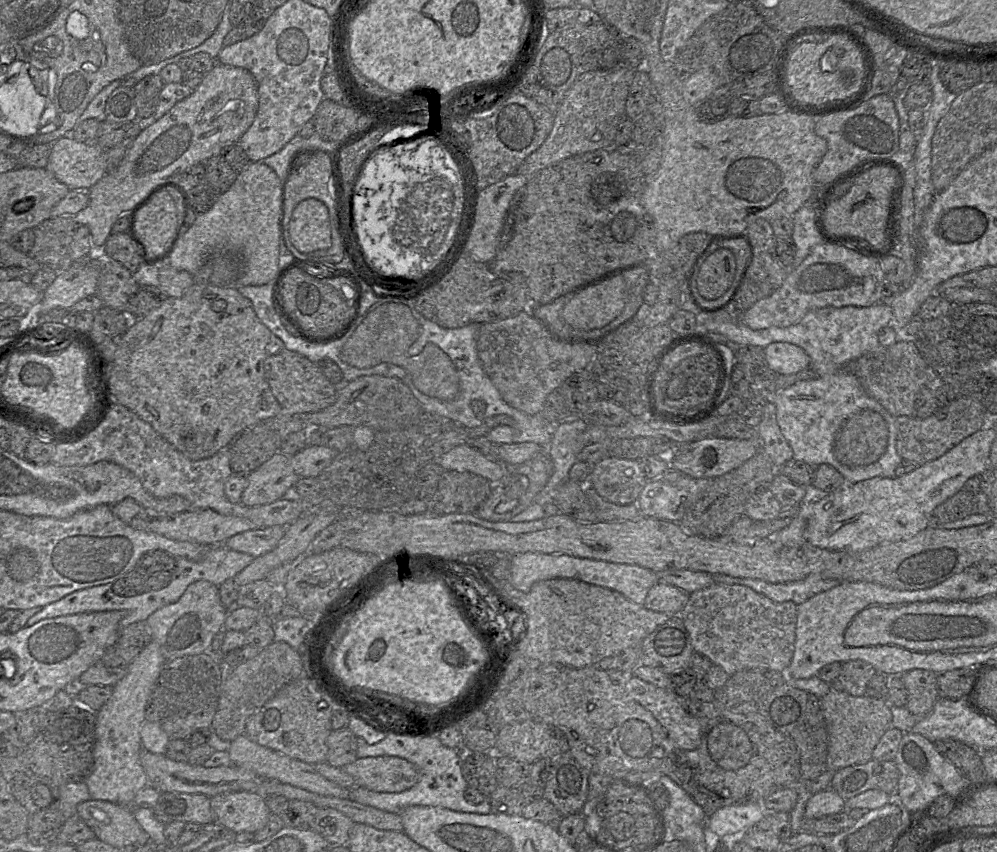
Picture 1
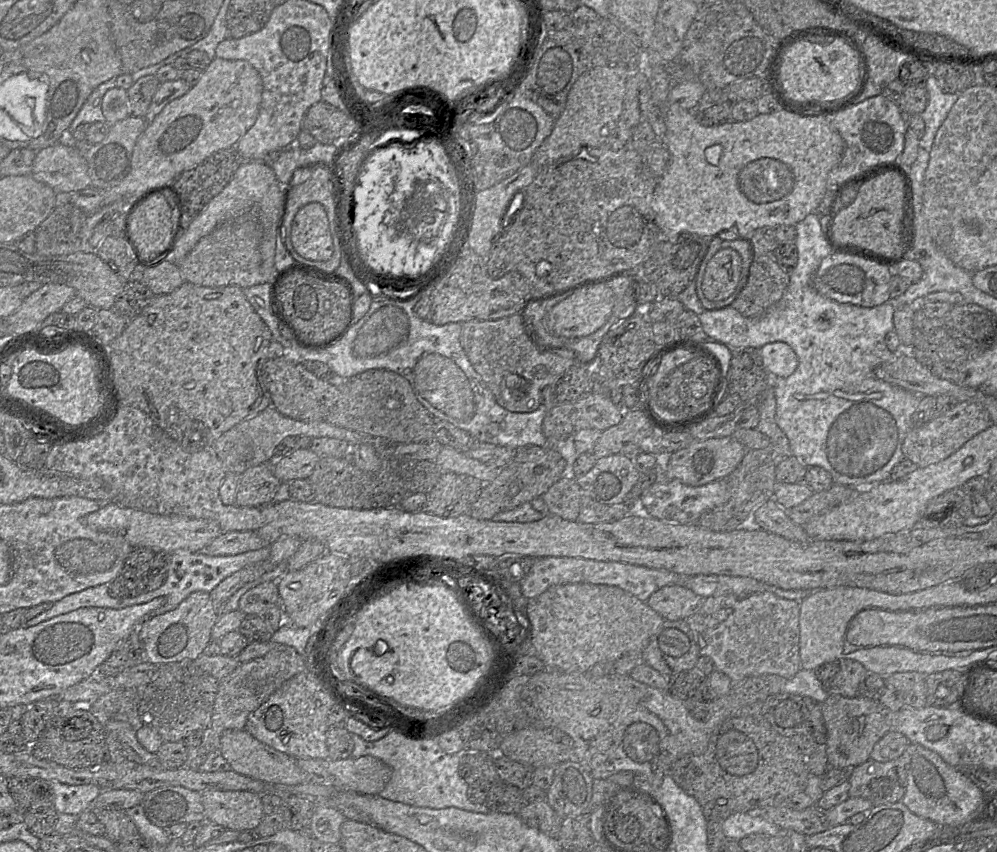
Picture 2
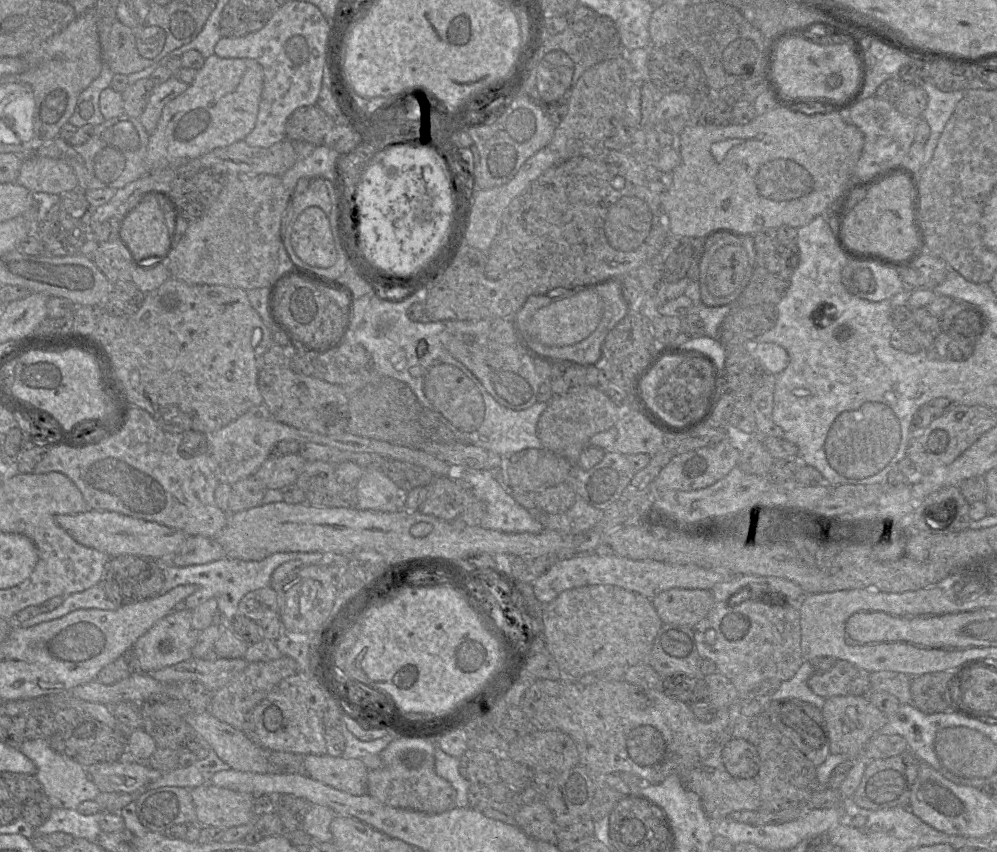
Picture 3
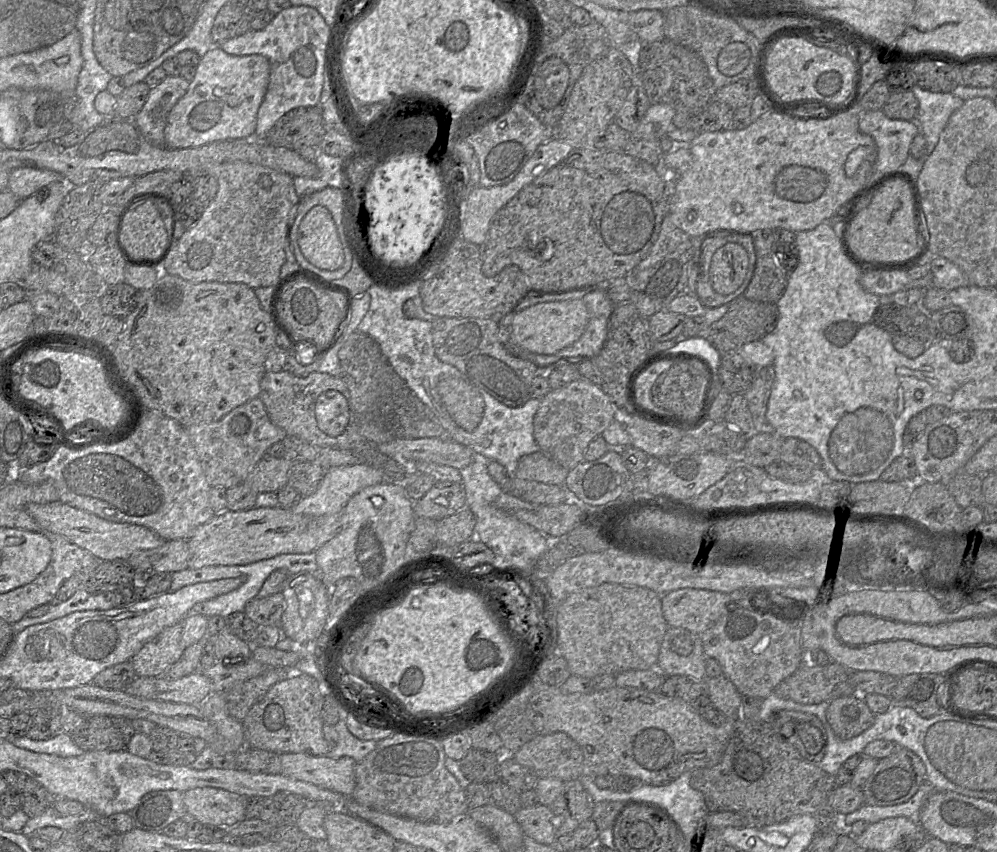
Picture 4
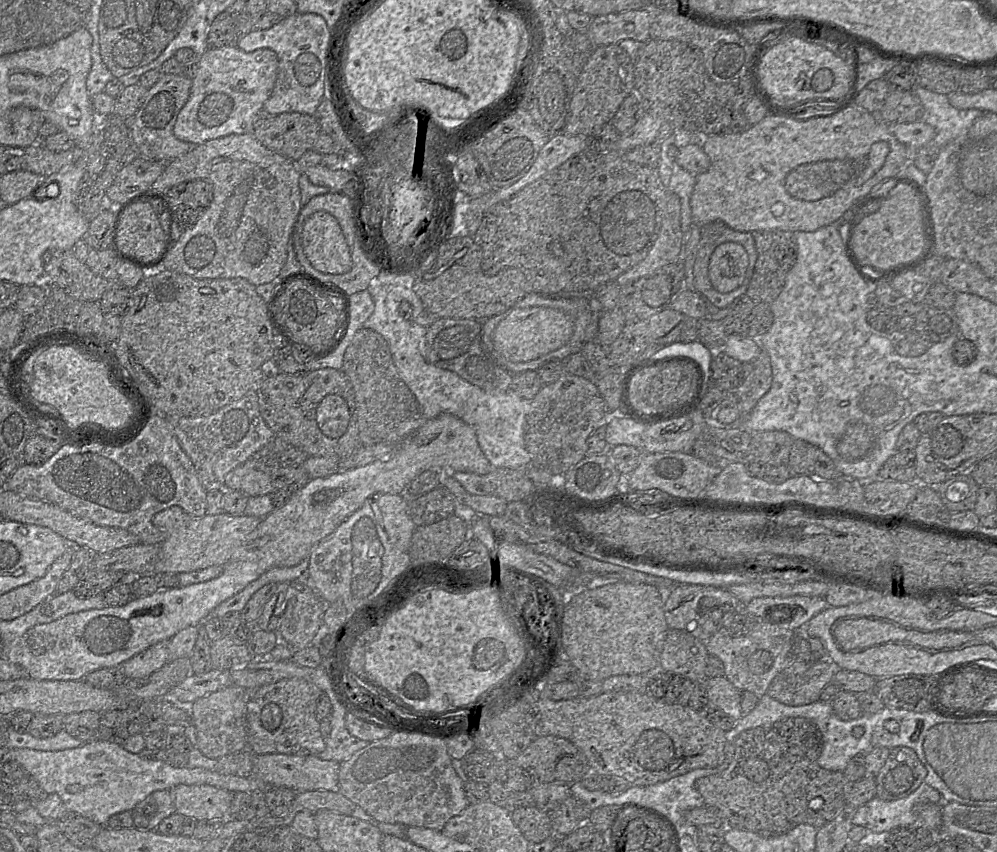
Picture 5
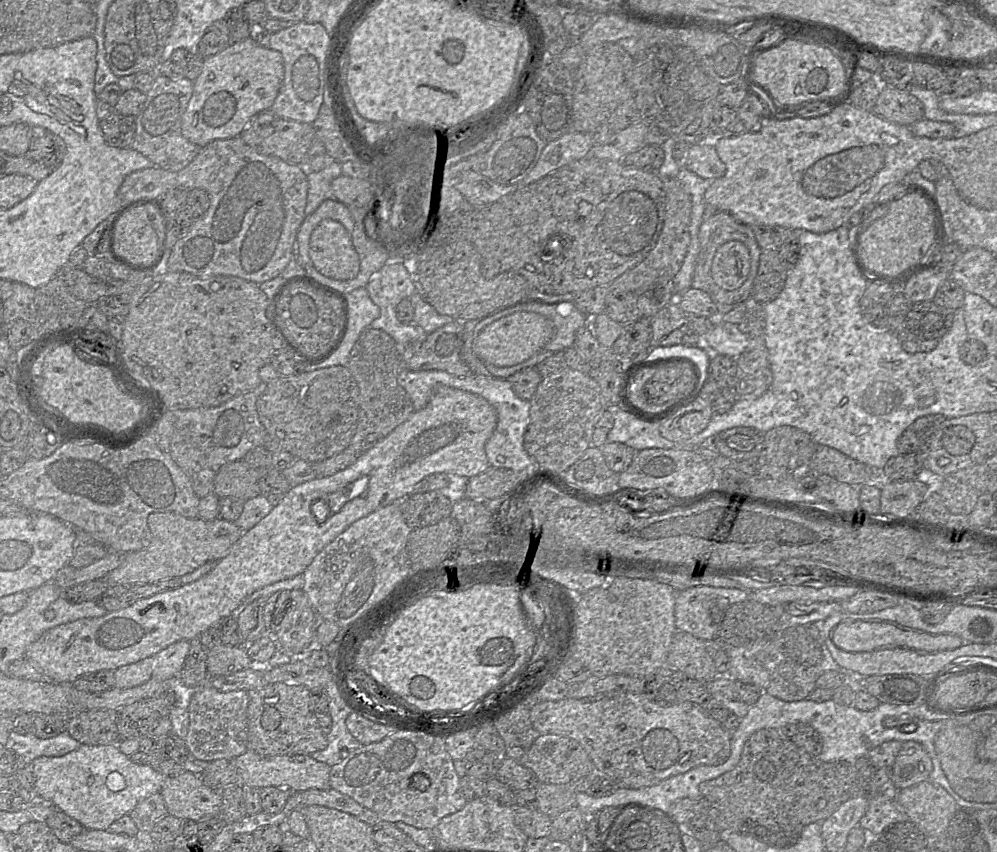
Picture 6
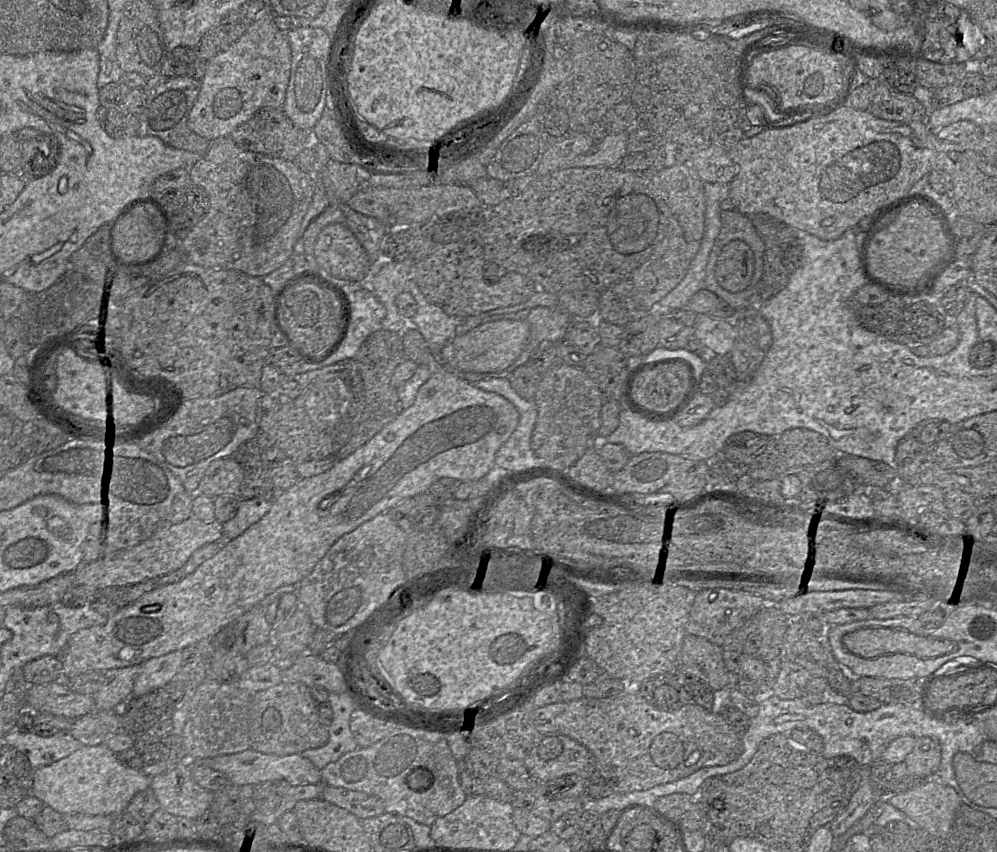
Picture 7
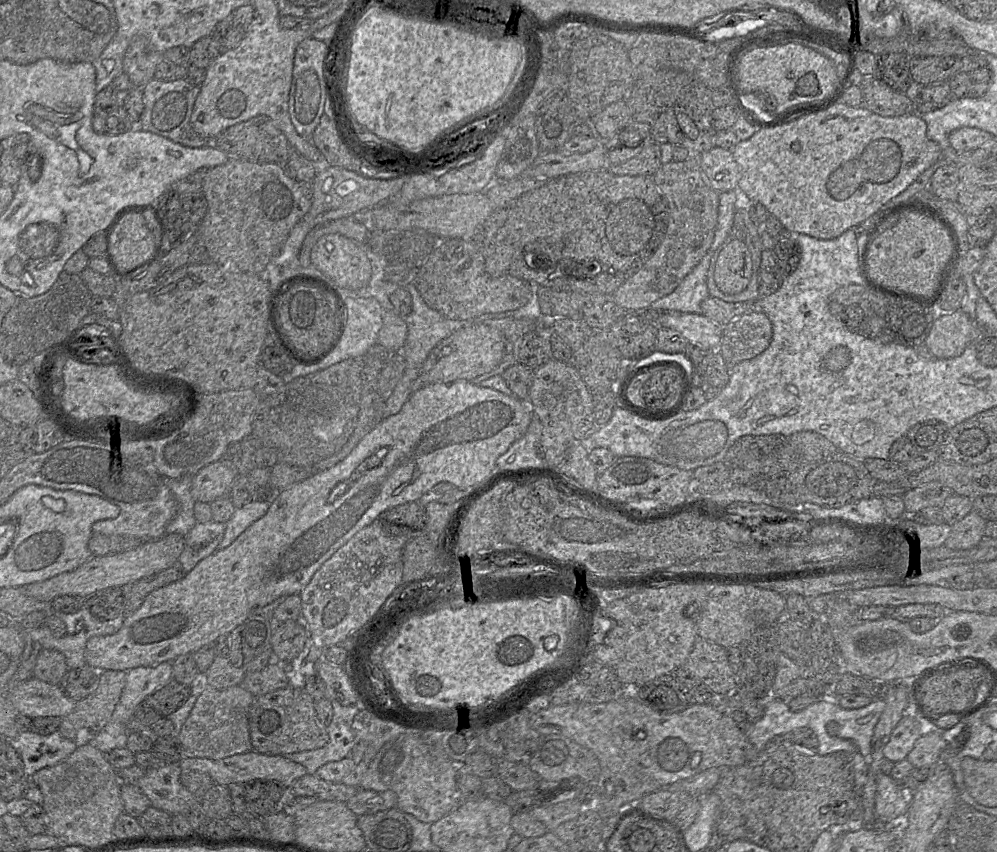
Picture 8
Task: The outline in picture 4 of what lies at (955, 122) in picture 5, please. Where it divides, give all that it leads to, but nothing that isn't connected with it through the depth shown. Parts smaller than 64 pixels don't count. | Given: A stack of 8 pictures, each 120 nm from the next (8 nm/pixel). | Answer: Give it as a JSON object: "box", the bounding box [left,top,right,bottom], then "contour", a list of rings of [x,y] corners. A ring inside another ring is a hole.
{"box":[909,85,964,155],"contour":[[[918,85],[913,86],[911,90],[919,100],[920,109],[917,117],[909,121],[915,121],[918,124],[919,133],[924,136],[927,143],[928,155],[930,155],[937,145],[940,134],[948,124],[950,117],[964,104],[964,100],[953,93],[931,92]]]}

